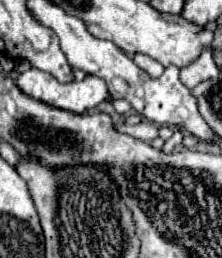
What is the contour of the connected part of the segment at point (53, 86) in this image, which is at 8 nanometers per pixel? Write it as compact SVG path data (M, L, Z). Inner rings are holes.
M35 67L21 73L17 85L25 95L33 99L75 113L85 113L109 97L105 81L95 75L87 75L83 81L59 83L53 75Z

